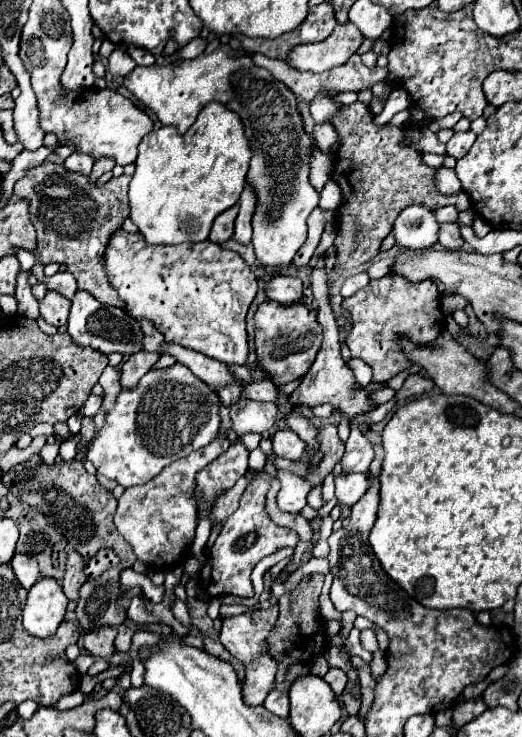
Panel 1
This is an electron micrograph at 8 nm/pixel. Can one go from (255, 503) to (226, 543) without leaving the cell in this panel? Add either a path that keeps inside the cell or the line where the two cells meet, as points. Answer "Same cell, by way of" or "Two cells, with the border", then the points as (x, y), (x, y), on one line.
Same cell, by way of (239, 522)

